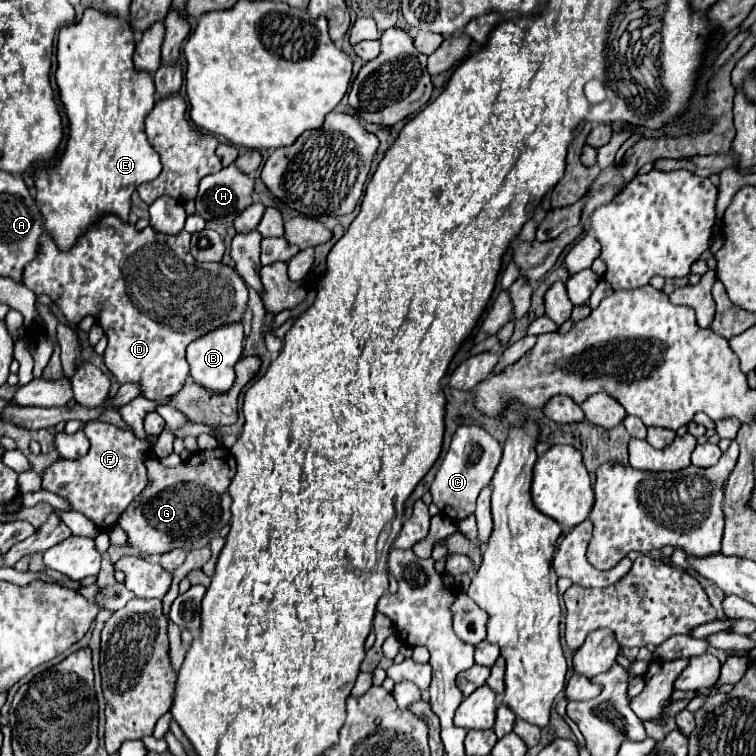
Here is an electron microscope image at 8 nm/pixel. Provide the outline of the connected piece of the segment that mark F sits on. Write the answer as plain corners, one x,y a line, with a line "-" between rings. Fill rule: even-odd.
88,421
82,431
86,431
90,441
88,453
74,461
54,461
42,473
42,487
64,497
74,511
86,515
98,529
108,531
146,487
148,479
144,461
148,459
152,445
148,439
138,439
132,429
120,429
102,421

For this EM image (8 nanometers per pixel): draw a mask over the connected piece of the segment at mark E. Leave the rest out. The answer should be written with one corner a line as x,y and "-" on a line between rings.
86,9
82,19
74,25
64,25
58,35
58,69
56,83
60,99
70,119
70,139
64,157
54,169
36,171
36,203
44,215
46,231
54,239
60,251
68,251
78,237
82,237
102,215
112,213
122,221
130,215
130,197
140,183
152,181
160,175
162,163
158,153
148,145
144,133
144,119
156,105
154,81
148,73
140,73
132,65
134,35
126,21
114,15
104,15
94,9

